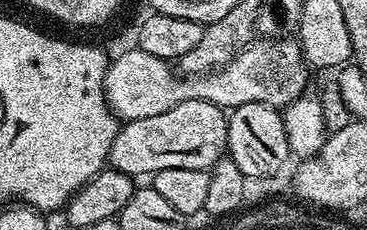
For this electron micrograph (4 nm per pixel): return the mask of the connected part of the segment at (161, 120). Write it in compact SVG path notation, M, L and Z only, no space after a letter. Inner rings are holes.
M194 98L169 108L169 112L160 112L158 116L145 116L132 122L124 121L111 149L110 169L120 170L132 176L153 176L161 172L161 168L197 168L210 171L227 154L227 120L228 115L224 107Z

